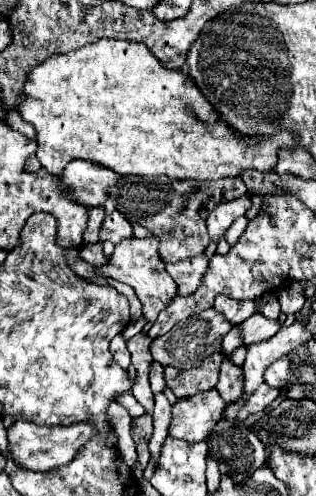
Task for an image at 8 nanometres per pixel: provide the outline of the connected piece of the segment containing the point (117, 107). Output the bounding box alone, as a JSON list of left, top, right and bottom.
[17,39,293,181]

